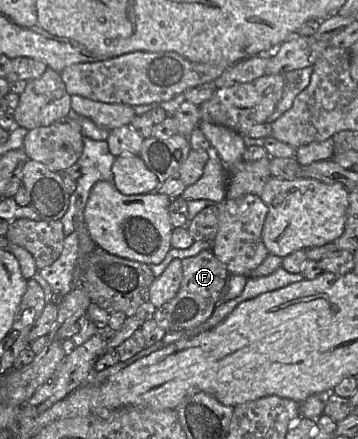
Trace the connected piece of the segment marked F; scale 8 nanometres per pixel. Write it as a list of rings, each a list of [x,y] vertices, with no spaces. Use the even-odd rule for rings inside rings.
[[[212,249],[203,250],[195,256],[184,258],[181,263],[183,278],[178,293],[169,302],[152,310],[153,314],[150,317],[167,332],[193,333],[197,327],[211,317],[216,306],[223,300],[229,273],[214,255]]]

